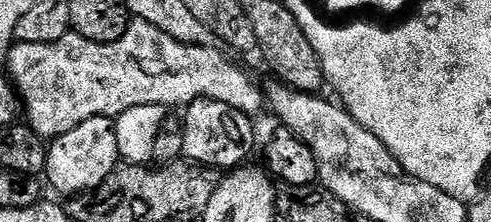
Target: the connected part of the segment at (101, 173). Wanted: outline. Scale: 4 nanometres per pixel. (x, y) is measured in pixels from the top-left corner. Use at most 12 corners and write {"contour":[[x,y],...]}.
{"contour":[[95,116],[55,138],[46,178],[96,189],[121,164],[116,122]]}

